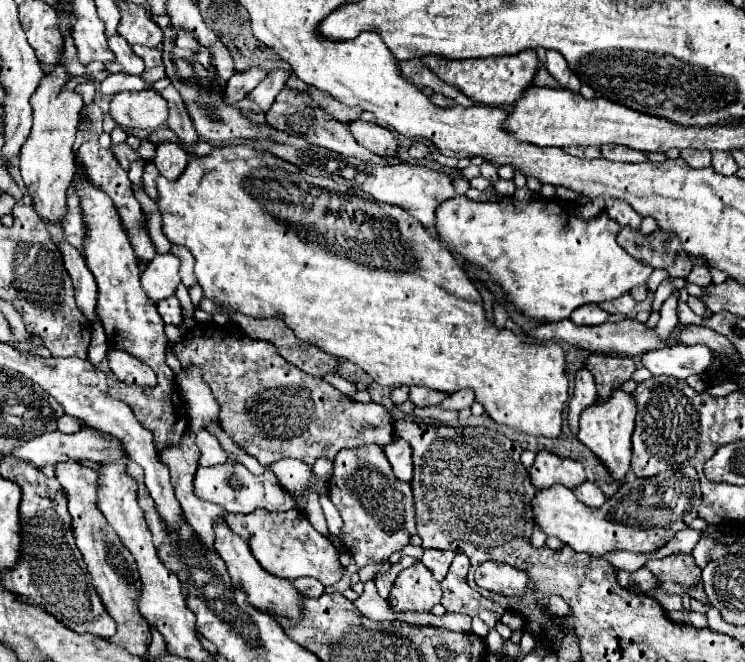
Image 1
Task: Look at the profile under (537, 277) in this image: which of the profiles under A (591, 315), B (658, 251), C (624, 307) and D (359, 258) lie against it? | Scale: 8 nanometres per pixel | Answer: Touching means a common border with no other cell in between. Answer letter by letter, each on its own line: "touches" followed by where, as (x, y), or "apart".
A: touches (581, 305)
B: touches (630, 254)
C: touches (613, 298)
D: touches (437, 237)

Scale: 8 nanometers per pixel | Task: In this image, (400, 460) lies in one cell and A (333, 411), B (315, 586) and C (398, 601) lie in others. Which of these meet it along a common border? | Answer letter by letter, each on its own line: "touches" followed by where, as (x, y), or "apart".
A: touches (389, 442)
B: apart
C: apart

